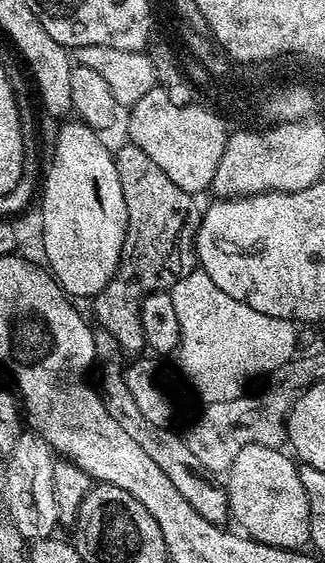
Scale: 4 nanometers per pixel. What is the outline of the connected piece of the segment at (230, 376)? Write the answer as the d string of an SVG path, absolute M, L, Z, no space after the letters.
M201 270L190 272L170 288L173 306L177 309L177 322L181 322L181 338L177 349L179 368L191 379L197 395L203 399L204 405L217 402L233 402L244 399L247 387L258 376L267 376L284 367L287 361L296 355L295 343L299 340L296 321L273 318L269 314L261 314L253 310L245 302L237 302L237 298L229 298L221 286L209 278Z

